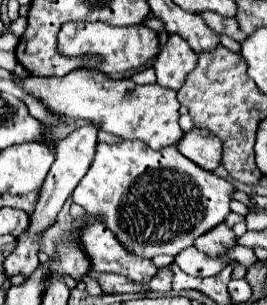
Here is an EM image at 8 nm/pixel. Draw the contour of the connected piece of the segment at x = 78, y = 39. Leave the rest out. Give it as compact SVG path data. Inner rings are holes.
M67 22L59 32L59 52L63 52L65 56L99 54L103 58L99 70L109 74L123 74L147 64L159 54L159 36L145 24L111 26L105 22Z

